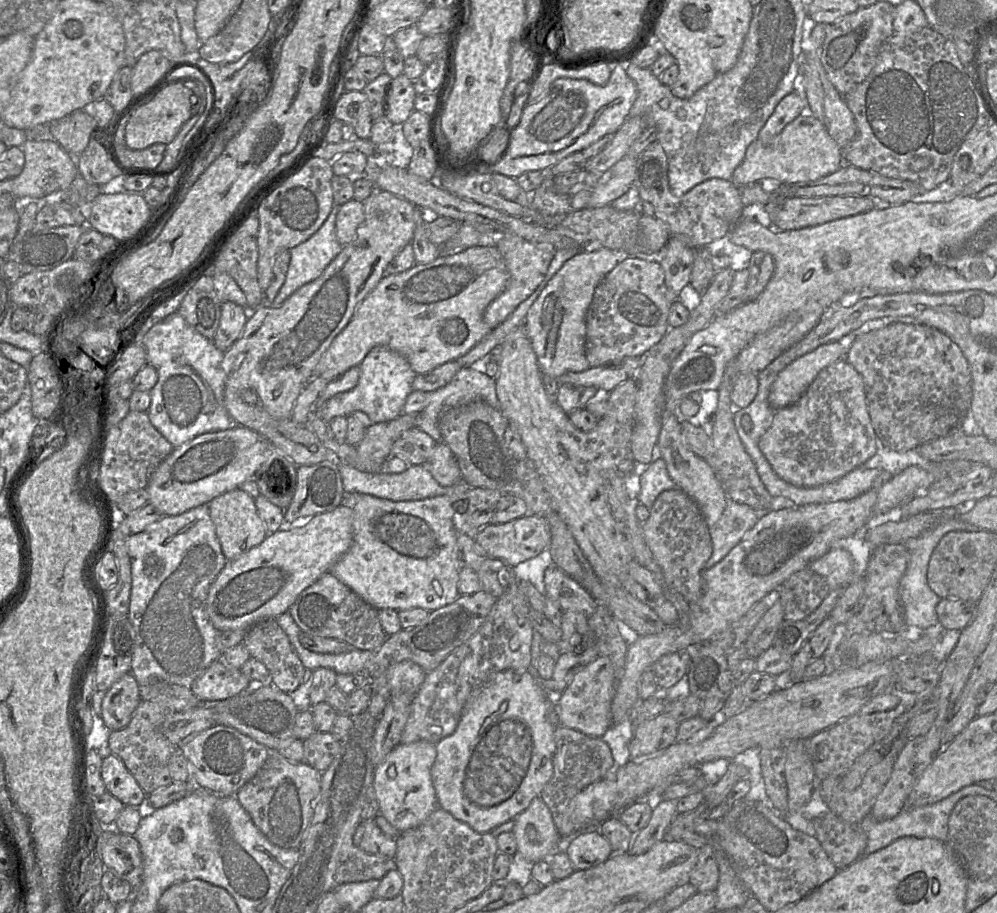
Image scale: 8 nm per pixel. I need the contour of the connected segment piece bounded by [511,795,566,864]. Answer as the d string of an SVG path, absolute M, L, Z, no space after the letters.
M541 795L533 798L529 806L514 818L514 827L511 831L516 838L518 854L531 864L542 859L550 859L557 851L564 849L566 843L560 837L552 814Z

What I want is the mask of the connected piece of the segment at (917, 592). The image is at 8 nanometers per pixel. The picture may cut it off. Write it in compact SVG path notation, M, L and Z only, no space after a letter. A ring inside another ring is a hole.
M953 516L945 519L924 534L915 538L910 538L903 543L909 552L909 561L906 571L900 581L899 592L907 626L927 628L938 622L936 606L941 598L928 585L927 569L931 554L940 539L950 531L976 532L979 530L981 529L961 521L957 516Z

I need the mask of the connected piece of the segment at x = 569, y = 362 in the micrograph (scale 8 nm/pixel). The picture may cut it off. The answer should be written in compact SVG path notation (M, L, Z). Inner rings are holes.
M606 247L581 251L568 259L549 281L524 321L542 374L558 379L565 373L583 372L591 367L585 354L587 311L597 285L627 257L624 252Z

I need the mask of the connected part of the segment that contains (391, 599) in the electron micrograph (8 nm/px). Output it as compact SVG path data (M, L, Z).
M471 489L412 501L391 501L368 494L345 493L341 505L353 510L353 540L349 550L328 573L376 609L401 611L421 608L432 612L451 604L460 596L457 584L463 567L457 546L458 531L453 521L454 504L464 500Z

